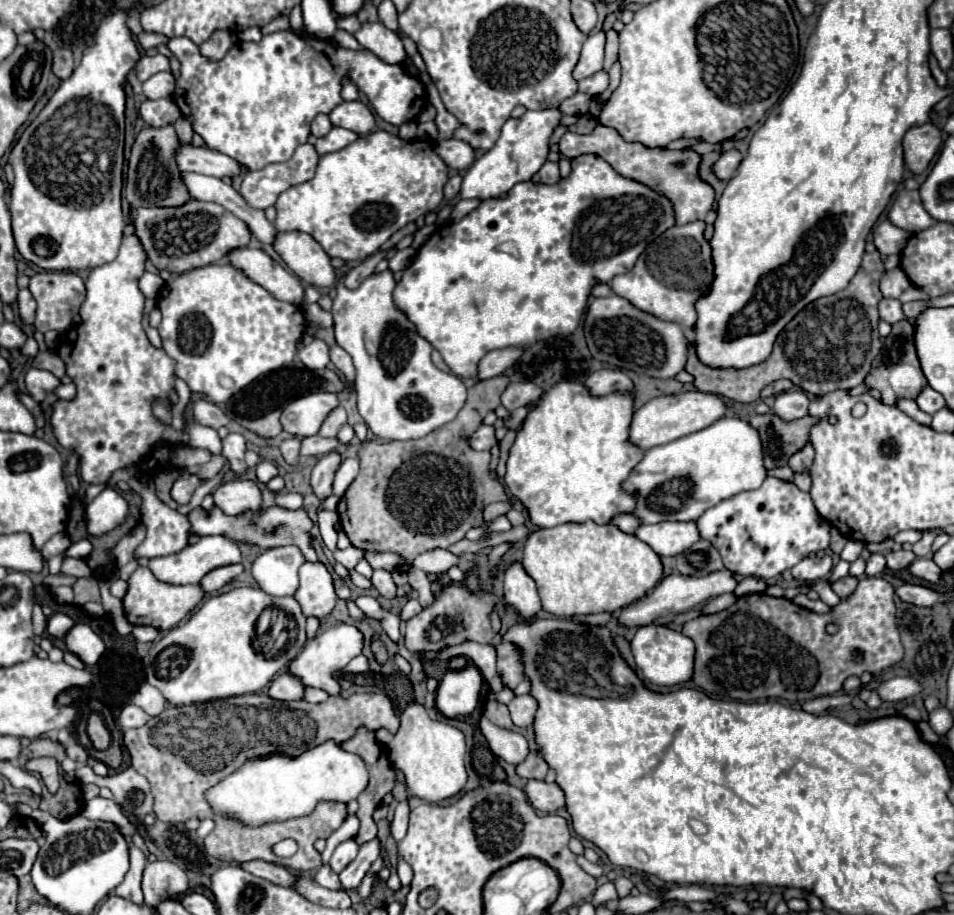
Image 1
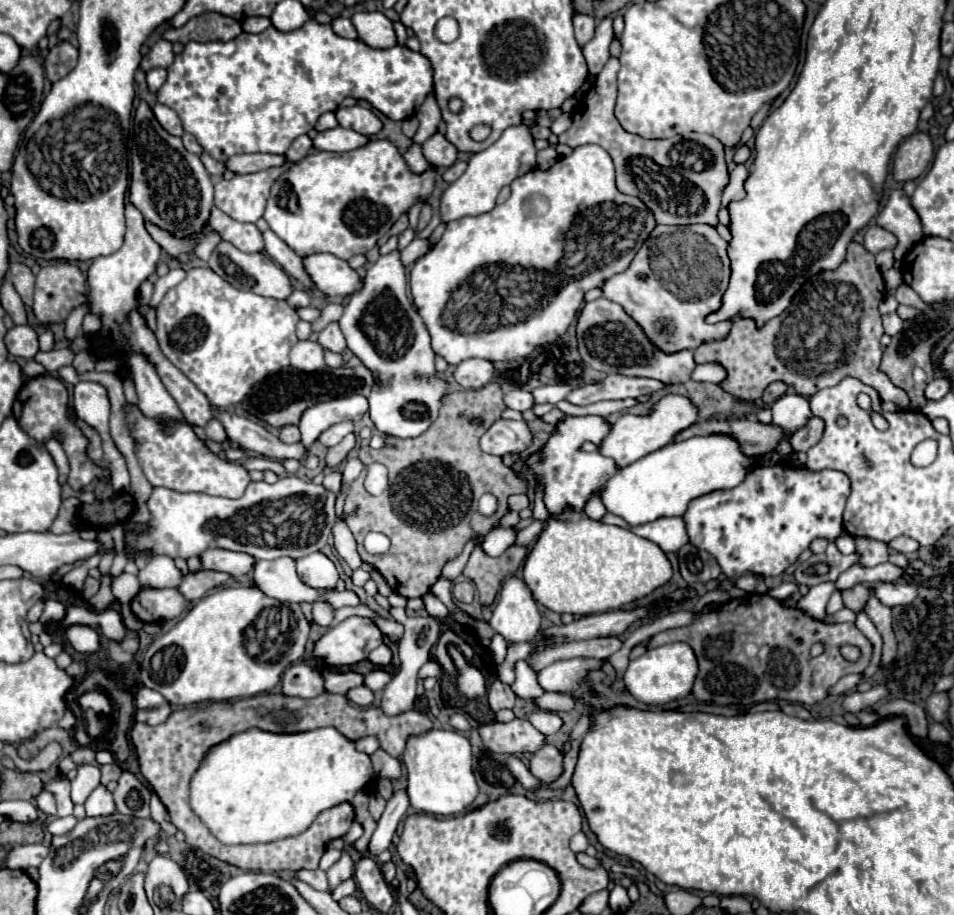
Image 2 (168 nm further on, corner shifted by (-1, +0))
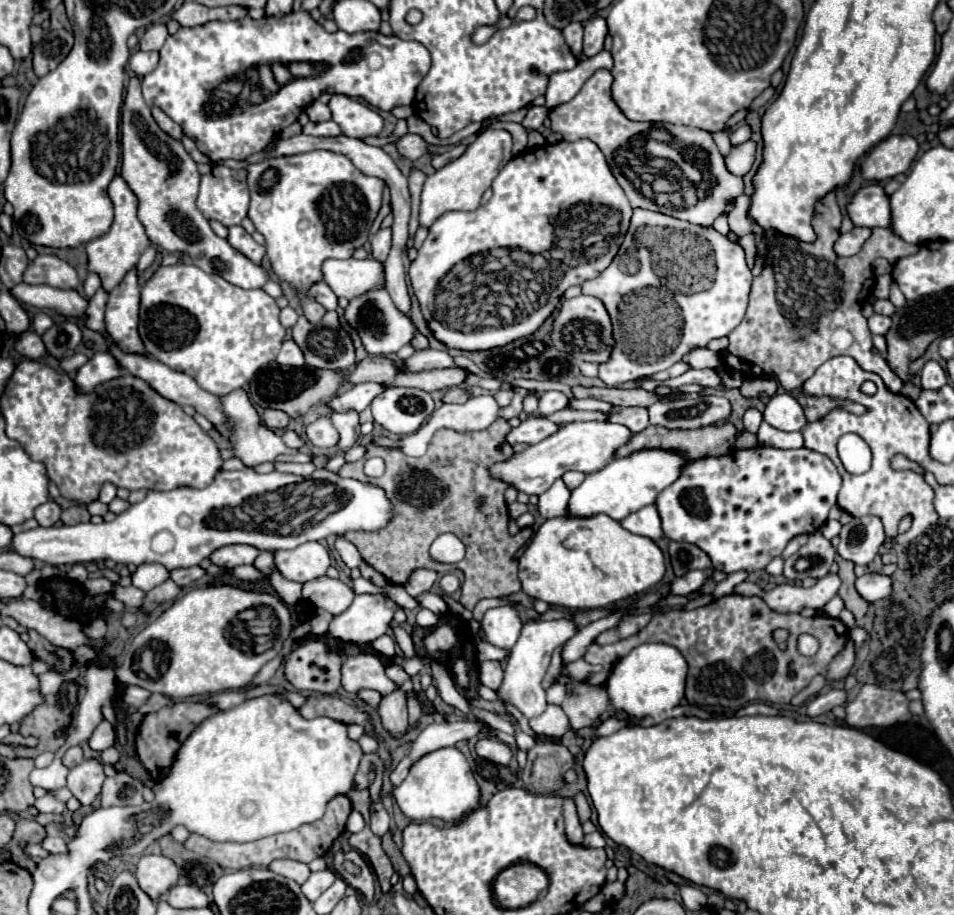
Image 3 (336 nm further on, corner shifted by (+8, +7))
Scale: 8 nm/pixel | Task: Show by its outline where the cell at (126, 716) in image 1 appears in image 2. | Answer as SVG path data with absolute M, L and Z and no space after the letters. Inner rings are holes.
M165 702L163 706L159 708L153 708L153 710L135 710L135 722L145 722L145 724L161 724L167 720L167 716L171 714L171 706Z

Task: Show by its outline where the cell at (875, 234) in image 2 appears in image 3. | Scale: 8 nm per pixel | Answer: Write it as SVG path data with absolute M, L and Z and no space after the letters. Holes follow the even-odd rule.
M854 227L852 231L840 235L840 237L836 239L836 243L834 243L836 255L838 255L838 257L852 257L852 255L856 255L856 253L862 249L864 241L870 237L870 233L872 233L872 231L866 229L866 227Z

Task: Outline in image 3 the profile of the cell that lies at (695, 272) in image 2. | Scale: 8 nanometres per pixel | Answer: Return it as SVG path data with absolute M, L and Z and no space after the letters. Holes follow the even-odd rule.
M634 209L628 235L606 271L598 277L582 283L582 293L598 297L612 319L612 355L608 361L598 363L598 377L608 385L616 387L620 383L652 377L658 371L668 369L680 361L688 351L696 347L706 347L710 339L726 337L744 317L748 305L748 293L752 285L752 273L744 259L744 249L732 243L728 237L720 235L714 227L700 227L688 221L680 221L668 215L660 215L648 209ZM642 289L650 289L648 305L622 303L626 295L636 295Z

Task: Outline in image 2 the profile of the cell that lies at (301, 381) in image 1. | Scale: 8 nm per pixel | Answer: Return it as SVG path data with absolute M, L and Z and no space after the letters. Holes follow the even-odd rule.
M365 366L325 368L325 370L321 370L321 374L319 372L309 374L309 372L295 370L295 368L287 368L287 370L281 370L269 378L265 378L261 384L257 384L251 390L251 394L243 400L241 408L253 416L259 416L259 420L267 422L269 426L281 428L281 426L289 426L289 424L297 424L301 412L317 402L339 398L339 396L351 396L351 394L367 396L373 384L375 384L375 378Z

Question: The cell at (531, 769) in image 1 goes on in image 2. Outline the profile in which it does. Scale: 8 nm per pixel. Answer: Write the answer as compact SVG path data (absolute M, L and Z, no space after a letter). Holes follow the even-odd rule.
M543 744L537 752L533 752L531 760L529 760L529 768L531 774L537 776L541 782L551 782L561 774L563 768L563 756L559 754L559 750L551 744Z

